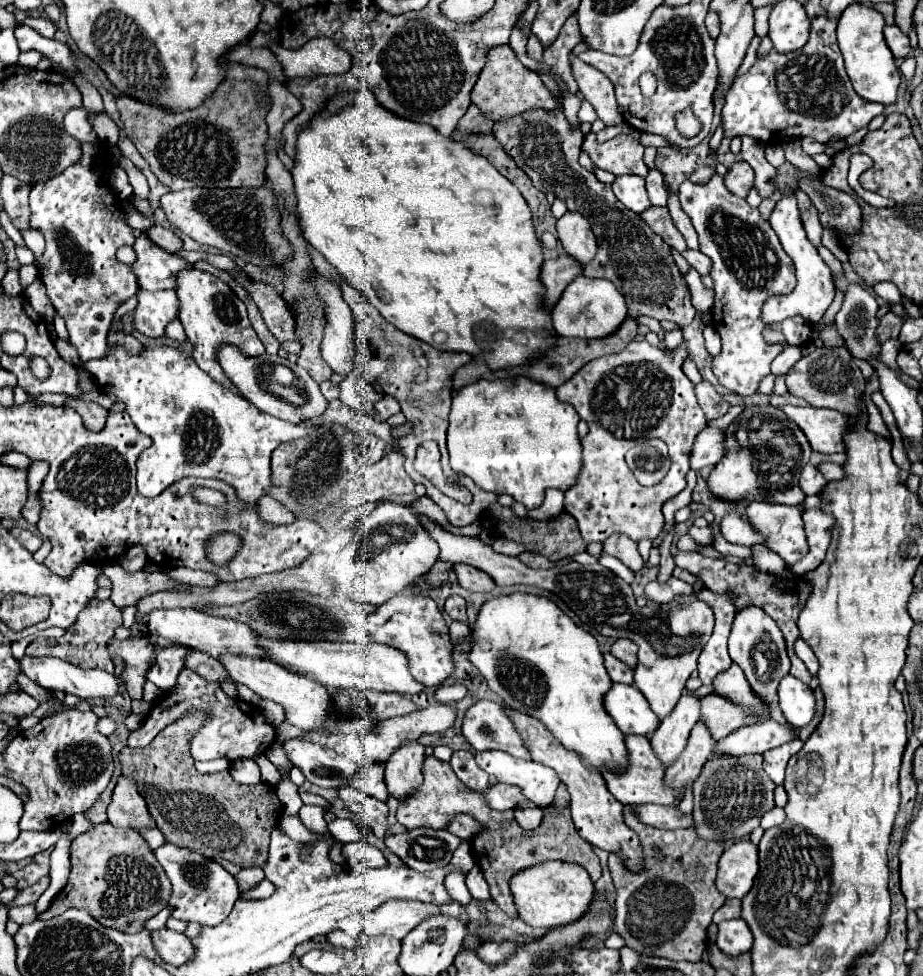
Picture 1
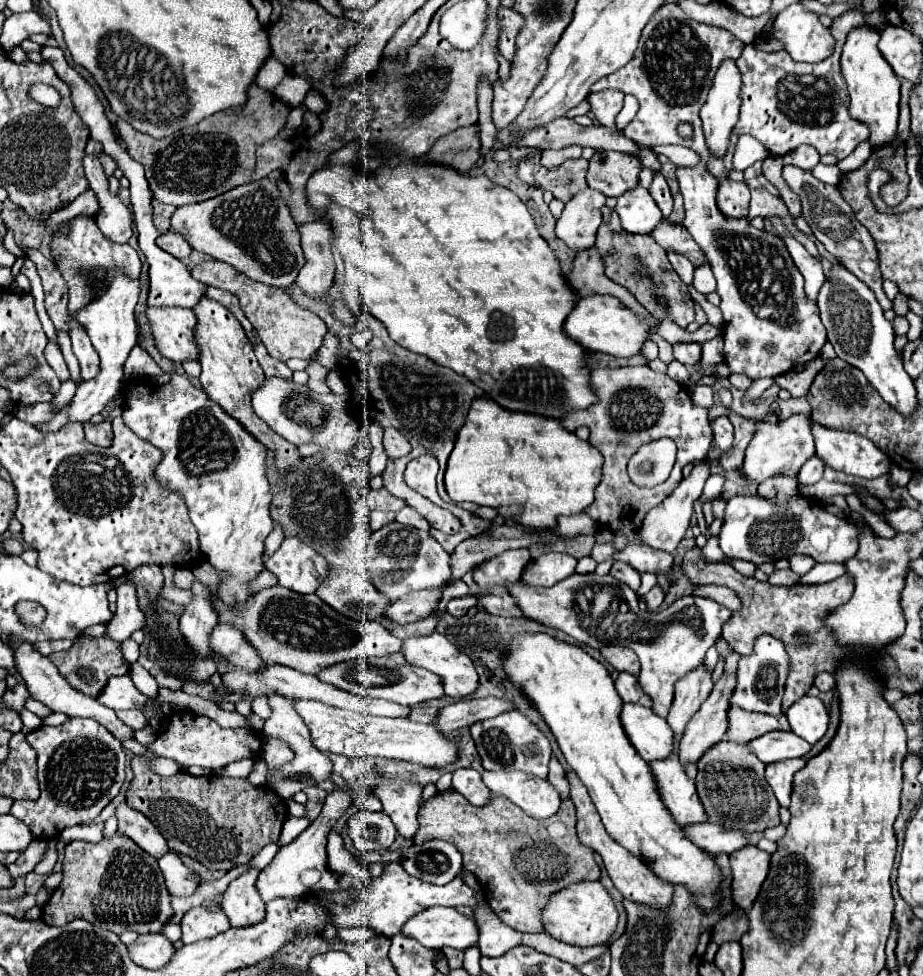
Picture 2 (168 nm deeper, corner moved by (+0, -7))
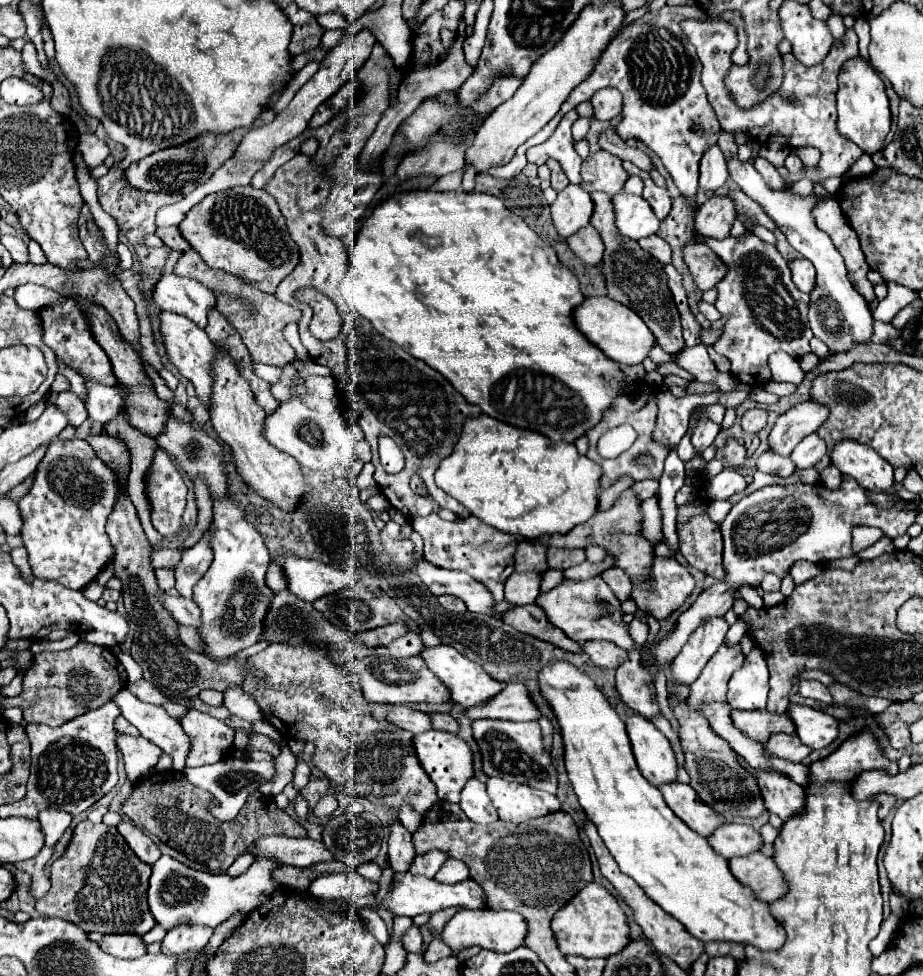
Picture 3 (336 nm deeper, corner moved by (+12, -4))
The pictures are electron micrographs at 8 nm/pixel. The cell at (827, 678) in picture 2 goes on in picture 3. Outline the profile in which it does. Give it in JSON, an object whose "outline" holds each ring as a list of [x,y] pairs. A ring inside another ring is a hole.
{"outline":[[[801,680],[799,682],[799,694],[803,698],[813,698],[813,700],[821,700],[825,704],[833,704],[829,690],[821,682],[815,682],[815,680]]]}

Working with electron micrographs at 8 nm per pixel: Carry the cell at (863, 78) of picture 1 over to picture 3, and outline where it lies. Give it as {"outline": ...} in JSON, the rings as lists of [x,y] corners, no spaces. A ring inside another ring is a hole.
{"outline":[[[863,56],[851,58],[843,64],[839,72],[839,90],[837,90],[837,132],[855,142],[863,152],[875,154],[883,148],[885,138],[891,128],[891,110],[885,94],[885,84],[879,74],[863,60]]]}

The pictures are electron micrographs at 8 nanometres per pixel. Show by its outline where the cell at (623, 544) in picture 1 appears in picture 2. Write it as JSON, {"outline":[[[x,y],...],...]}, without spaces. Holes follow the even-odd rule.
{"outline":[[[615,561],[613,567],[611,567],[611,575],[623,583],[627,583],[633,591],[639,589],[641,585],[641,575],[637,569],[629,567],[629,563],[623,563],[623,561]]]}

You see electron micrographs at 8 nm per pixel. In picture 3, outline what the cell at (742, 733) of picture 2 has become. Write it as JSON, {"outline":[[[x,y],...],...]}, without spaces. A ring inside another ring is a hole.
{"outline":[[[733,710],[733,724],[737,724],[737,728],[741,728],[741,732],[745,732],[745,736],[751,736],[753,740],[761,740],[767,742],[771,734],[777,732],[785,732],[785,734],[795,734],[795,724],[793,720],[789,720],[787,714],[769,714],[767,710],[751,710],[751,712],[743,712],[743,710]]]}

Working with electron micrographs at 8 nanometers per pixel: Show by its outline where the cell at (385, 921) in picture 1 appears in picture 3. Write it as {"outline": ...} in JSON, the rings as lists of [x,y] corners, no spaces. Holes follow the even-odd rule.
{"outline":[[[483,908],[483,910],[461,910],[457,912],[443,928],[441,932],[441,940],[445,944],[451,946],[453,954],[457,954],[461,948],[467,948],[467,946],[481,946],[485,950],[493,950],[493,952],[511,952],[515,948],[521,948],[525,946],[523,940],[527,936],[527,924],[525,924],[525,918],[517,912],[507,912],[507,910],[489,910],[489,908]]]}

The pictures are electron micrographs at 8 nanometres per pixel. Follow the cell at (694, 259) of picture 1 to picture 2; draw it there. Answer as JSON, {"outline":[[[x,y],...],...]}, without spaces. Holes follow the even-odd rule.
{"outline":[[[669,251],[667,255],[669,255],[669,261],[671,261],[673,269],[679,273],[679,277],[685,283],[691,283],[693,281],[693,273],[695,273],[695,265],[687,257],[683,257],[683,255],[675,253],[675,251]]]}

